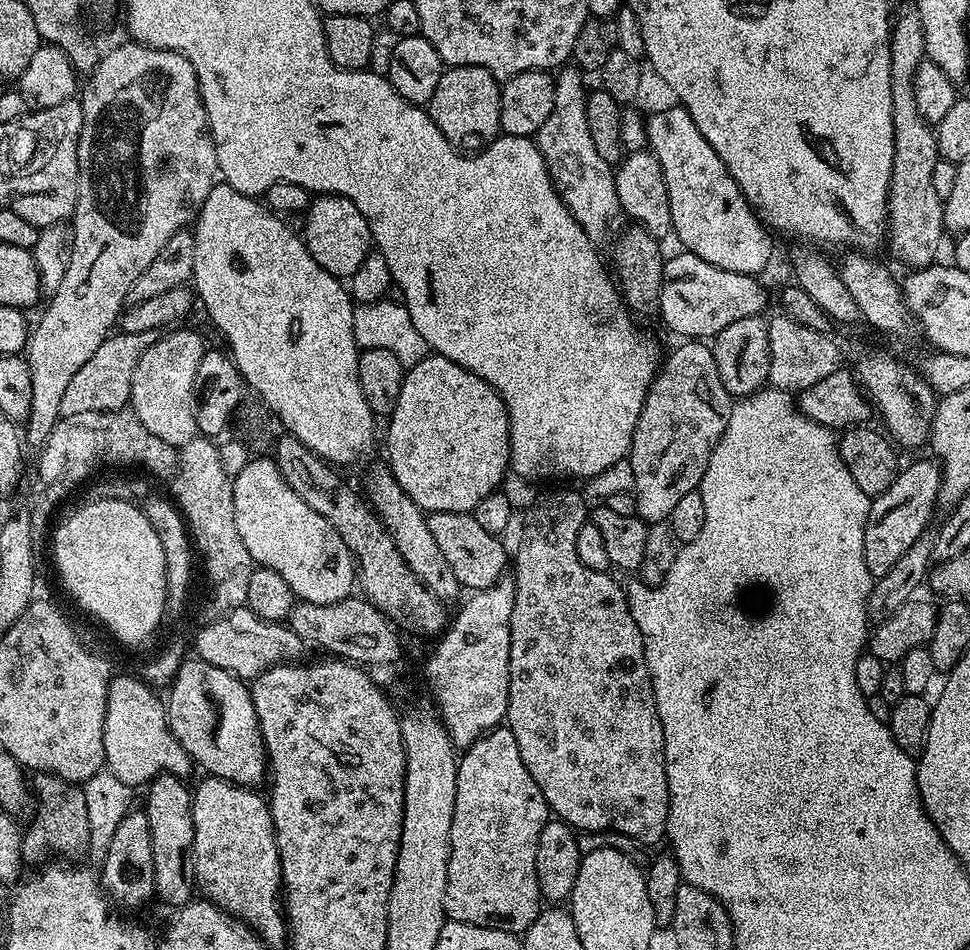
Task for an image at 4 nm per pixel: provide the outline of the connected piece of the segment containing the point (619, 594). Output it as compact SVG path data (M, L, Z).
M579 491L576 492L548 492L545 496L540 496L528 508L528 513L524 516L524 529L520 532L520 545L517 546L516 552L514 548L514 568L516 564L516 572L514 571L514 579L516 581L516 589L514 590L514 610L510 618L510 686L508 687L508 715L506 717L506 727L514 734L514 739L518 742L518 754L522 754L522 762L526 762L526 770L530 770L530 778L534 778L534 782L538 782L538 786L542 790L542 794L546 798L549 809L565 824L571 824L573 829L580 832L621 832L630 838L634 838L641 846L648 844L656 844L659 840L665 839L668 831L668 783L666 782L666 762L664 761L664 731L662 730L662 722L660 715L656 709L654 702L654 690L652 689L652 679L650 678L650 670L648 663L644 657L644 643L642 642L642 634L638 630L638 622L634 622L634 614L628 605L628 594L623 583L612 577L608 572L599 572L598 570L590 570L590 566L582 566L582 558L578 558L577 539L578 530L582 530L582 526L589 519L590 508L586 503L585 497Z

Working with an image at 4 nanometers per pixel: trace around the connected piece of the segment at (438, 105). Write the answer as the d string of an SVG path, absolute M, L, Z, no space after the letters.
M473 64L452 66L440 75L438 90L434 90L428 99L426 111L453 148L465 154L475 154L501 135L500 89L496 77L484 68Z

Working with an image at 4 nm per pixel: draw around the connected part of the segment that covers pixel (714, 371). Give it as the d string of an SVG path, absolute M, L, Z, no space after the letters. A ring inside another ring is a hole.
M680 342L680 345L669 354L663 357L662 363L659 365L656 377L652 379L650 390L646 394L646 402L642 406L642 414L636 423L636 432L632 436L632 447L630 449L630 459L634 470L634 495L636 498L636 515L649 525L655 526L656 523L667 521L668 516L674 510L674 506L680 501L685 494L697 491L702 482L702 474L706 474L706 466L710 462L710 454L714 450L714 446L722 438L722 434L728 425L728 419L732 413L734 397L726 390L726 386L722 386L722 378L718 374L718 366L714 362L714 354L711 347L704 342Z

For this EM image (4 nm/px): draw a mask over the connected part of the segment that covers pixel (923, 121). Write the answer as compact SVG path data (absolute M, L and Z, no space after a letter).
M908 10L892 26L890 46L890 94L894 110L894 166L888 187L888 222L886 244L909 269L926 268L937 259L940 239L946 236L944 202L934 190L934 166L941 159L936 130L920 112L916 101L916 72L926 57L926 38L915 11Z

